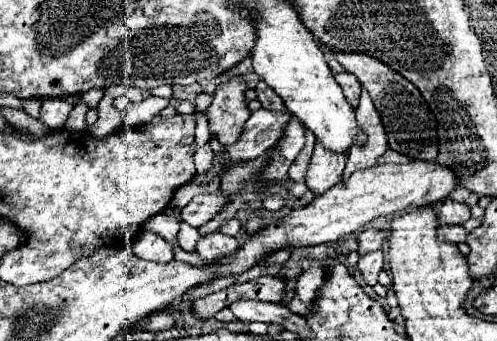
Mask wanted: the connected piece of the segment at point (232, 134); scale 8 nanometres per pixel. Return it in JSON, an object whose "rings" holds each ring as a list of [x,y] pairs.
{"rings":[[[233,76],[219,84],[215,90],[213,104],[207,108],[211,132],[217,134],[223,146],[231,146],[243,134],[243,124],[251,116],[245,100],[245,76]]]}

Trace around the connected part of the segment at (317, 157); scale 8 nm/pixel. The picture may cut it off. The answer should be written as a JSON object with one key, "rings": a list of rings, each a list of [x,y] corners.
{"rings":[[[321,142],[315,144],[315,152],[311,158],[311,166],[307,170],[307,188],[313,194],[323,194],[337,182],[341,182],[343,168],[347,164],[347,152],[331,152],[321,146]]]}

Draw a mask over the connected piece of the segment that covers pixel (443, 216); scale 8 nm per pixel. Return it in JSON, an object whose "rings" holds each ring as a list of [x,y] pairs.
{"rings":[[[445,200],[437,210],[437,216],[439,216],[439,224],[463,224],[471,218],[471,208],[461,202]]]}

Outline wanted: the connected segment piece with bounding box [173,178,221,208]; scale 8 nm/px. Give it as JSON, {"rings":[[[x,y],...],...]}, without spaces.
{"rings":[[[213,178],[213,180],[207,182],[207,184],[201,184],[201,182],[187,182],[187,184],[183,184],[183,186],[175,192],[173,202],[175,202],[175,206],[183,208],[183,206],[187,206],[187,204],[191,202],[191,198],[197,196],[199,192],[213,192],[213,190],[219,190],[219,184],[221,184],[219,178]]]}

